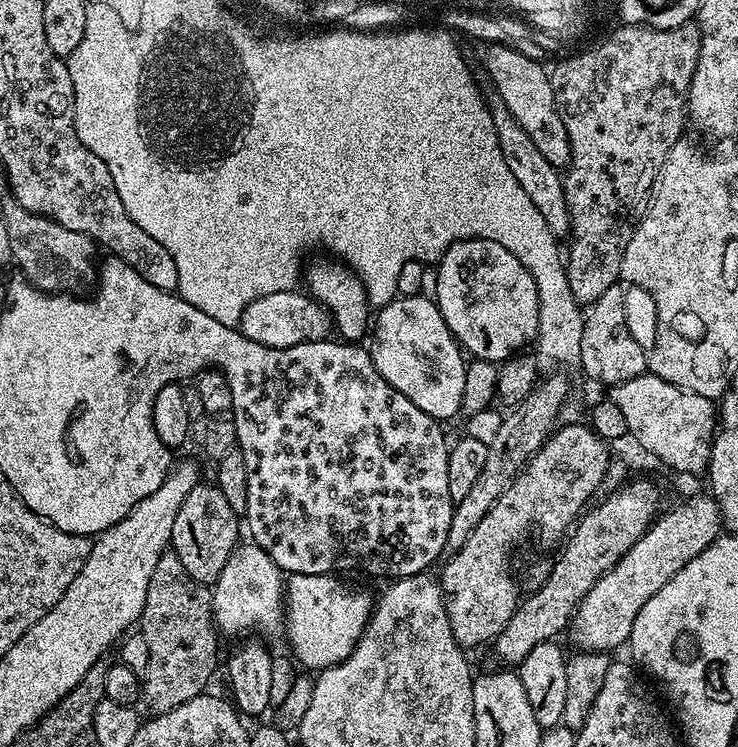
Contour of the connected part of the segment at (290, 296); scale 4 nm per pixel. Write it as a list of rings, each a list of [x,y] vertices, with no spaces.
[[[292,289],[263,295],[246,306],[239,329],[251,341],[276,349],[286,349],[310,340],[325,339],[332,330],[331,316],[307,293]]]

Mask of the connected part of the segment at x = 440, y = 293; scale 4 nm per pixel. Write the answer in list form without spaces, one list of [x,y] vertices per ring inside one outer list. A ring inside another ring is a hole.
[[[459,240],[444,251],[436,268],[434,299],[440,307],[440,318],[452,331],[452,337],[469,357],[477,360],[503,362],[515,356],[526,344],[531,345],[538,335],[538,294],[534,278],[506,246],[489,240]]]

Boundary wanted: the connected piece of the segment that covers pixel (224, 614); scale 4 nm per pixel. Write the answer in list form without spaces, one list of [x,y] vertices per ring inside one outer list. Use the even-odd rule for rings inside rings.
[[[251,542],[241,543],[237,548],[235,548],[230,554],[230,558],[226,562],[226,566],[222,566],[222,574],[218,574],[216,583],[211,585],[210,591],[212,593],[212,619],[219,631],[224,632],[228,636],[236,636],[239,632],[248,632],[244,634],[252,634],[256,632],[265,632],[266,635],[272,636],[276,631],[281,631],[282,625],[284,624],[284,614],[286,611],[286,605],[284,602],[284,593],[286,591],[286,576],[285,573],[281,572],[280,567],[274,563],[270,558],[270,554],[266,554],[266,550],[262,550],[257,544]]]

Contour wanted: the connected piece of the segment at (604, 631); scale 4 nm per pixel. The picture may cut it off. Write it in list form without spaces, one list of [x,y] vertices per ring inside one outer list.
[[[708,494],[692,496],[663,516],[664,513],[616,565],[594,582],[590,594],[586,594],[576,607],[570,621],[570,633],[577,649],[608,654],[619,644],[627,645],[638,610],[642,610],[642,606],[646,606],[646,602],[650,602],[650,598],[654,598],[686,562],[698,558],[698,554],[713,544],[722,532],[720,508]]]

